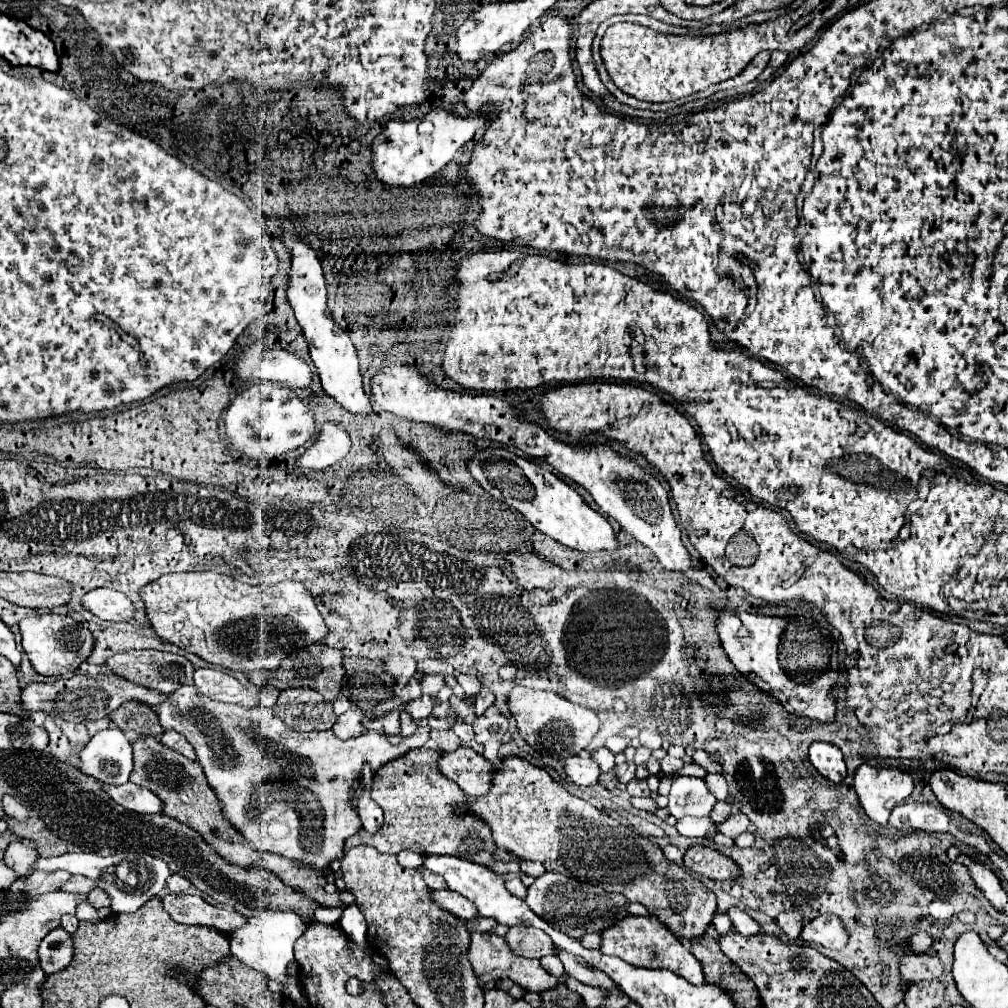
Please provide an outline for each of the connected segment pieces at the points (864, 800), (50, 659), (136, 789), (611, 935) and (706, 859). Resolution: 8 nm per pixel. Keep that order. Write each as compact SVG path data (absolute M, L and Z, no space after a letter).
M862 763L854 775L854 789L864 813L886 827L890 811L912 793L914 781L900 769L872 769Z
M34 615L20 623L22 647L36 673L46 677L60 677L74 673L92 653L94 637L90 629L68 615Z
M124 783L122 787L106 787L104 791L122 807L126 807L128 811L134 813L164 813L164 805L162 801L150 791L150 789L142 789L140 785L134 783Z
M626 915L624 919L616 921L612 927L604 929L600 933L602 937L602 945L600 951L604 955L612 955L612 957L620 957L636 967L650 967L650 969L670 969L676 975L684 977L688 983L692 985L702 985L704 975L702 975L702 967L698 963L698 959L694 959L694 955L688 951L688 947L674 939L674 935L670 935L670 929L664 927L664 923L660 923L654 917L640 917L640 915Z
M694 845L688 847L684 853L684 867L688 871L696 871L714 881L740 881L742 873L740 867L726 857L722 851L716 851L708 845Z

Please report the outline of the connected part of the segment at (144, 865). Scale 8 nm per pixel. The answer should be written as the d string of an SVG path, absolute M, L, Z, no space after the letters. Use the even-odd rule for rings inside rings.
M64 853L62 857L50 857L50 859L38 859L32 865L32 871L68 871L70 875L84 875L96 881L100 889L104 889L112 897L112 911L114 913L134 913L142 905L152 899L152 895L158 895L166 887L166 879L170 875L170 869L160 859L154 859L146 853L114 853L108 857L100 857L94 853Z

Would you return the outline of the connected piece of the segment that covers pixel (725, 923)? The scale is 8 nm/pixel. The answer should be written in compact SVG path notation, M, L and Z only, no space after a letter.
M716 915L714 917L714 929L718 931L718 935L726 935L728 931L732 931L732 921L728 915Z

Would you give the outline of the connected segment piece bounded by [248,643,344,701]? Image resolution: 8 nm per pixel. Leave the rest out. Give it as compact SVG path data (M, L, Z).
M314 643L310 647L304 647L300 651L292 651L286 659L282 659L280 667L276 671L254 671L248 673L250 681L254 681L256 685L274 685L276 689L284 691L284 689L296 689L296 687L310 687L314 691L318 691L326 701L332 701L338 697L340 693L340 683L344 677L344 667L342 667L342 653L338 649L332 649L328 645L322 643Z

